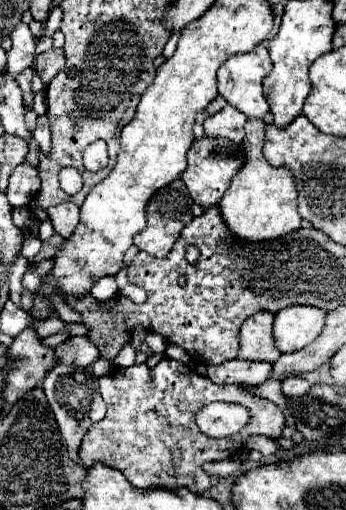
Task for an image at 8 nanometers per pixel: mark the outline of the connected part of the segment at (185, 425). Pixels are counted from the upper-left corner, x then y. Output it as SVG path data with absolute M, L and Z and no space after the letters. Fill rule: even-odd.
M171 358L159 360L157 366L153 366L153 368L149 368L147 364L133 364L129 368L113 368L107 376L99 378L99 392L101 392L105 404L107 404L107 416L87 430L87 434L83 438L83 444L81 444L81 450L79 450L79 458L81 458L81 462L87 470L97 462L101 462L109 468L121 470L125 474L125 478L135 488L141 488L141 490L189 488L195 494L205 494L211 488L211 478L203 470L205 462L235 458L243 450L249 436L263 434L263 436L269 436L269 438L279 438L283 428L285 428L283 412L273 402L251 394L241 384L217 386L217 384L209 382L207 376L201 376L193 368L189 368L189 366L185 366L177 360L171 360ZM215 400L241 402L243 406L247 406L251 410L249 424L241 432L237 432L229 438L211 438L211 436L203 434L199 430L197 422L195 422L195 414L203 406L207 406Z

